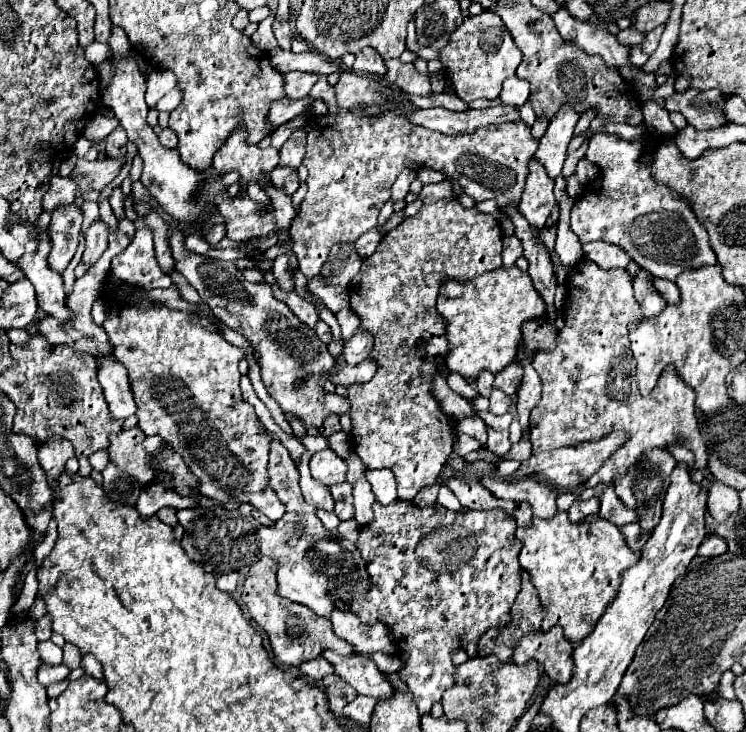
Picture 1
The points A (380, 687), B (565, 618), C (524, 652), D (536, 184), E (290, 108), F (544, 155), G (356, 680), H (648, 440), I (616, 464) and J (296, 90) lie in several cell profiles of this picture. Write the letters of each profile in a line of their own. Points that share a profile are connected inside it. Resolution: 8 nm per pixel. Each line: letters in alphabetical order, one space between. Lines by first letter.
A G
B
C
D
E
F
H I
J

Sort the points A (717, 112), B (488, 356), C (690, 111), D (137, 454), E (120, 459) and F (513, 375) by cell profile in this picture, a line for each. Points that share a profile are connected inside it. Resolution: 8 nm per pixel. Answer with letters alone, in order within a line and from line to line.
A C
B
D E
F

